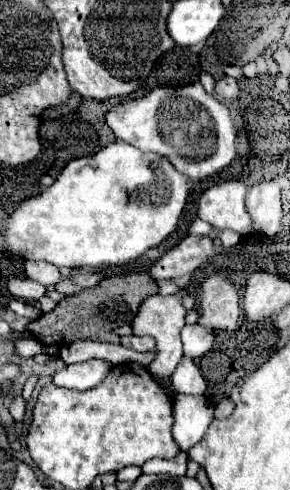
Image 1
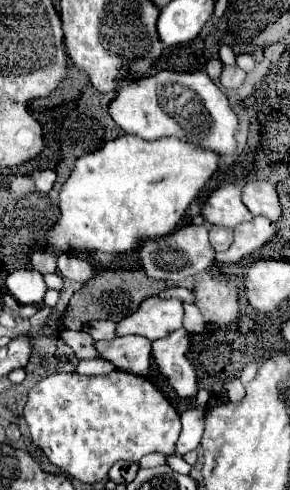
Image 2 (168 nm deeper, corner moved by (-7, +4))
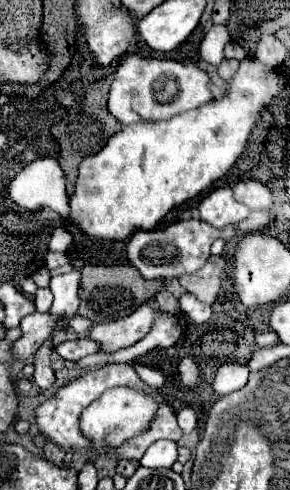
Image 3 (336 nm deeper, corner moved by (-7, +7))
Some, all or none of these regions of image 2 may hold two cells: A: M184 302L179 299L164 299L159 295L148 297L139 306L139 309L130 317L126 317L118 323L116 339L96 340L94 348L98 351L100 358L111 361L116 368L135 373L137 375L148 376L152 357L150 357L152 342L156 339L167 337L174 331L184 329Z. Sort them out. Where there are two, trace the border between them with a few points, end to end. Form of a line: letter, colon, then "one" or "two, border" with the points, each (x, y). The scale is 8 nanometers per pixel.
A: two, border (118, 336), (127, 333), (140, 334), (152, 341)

